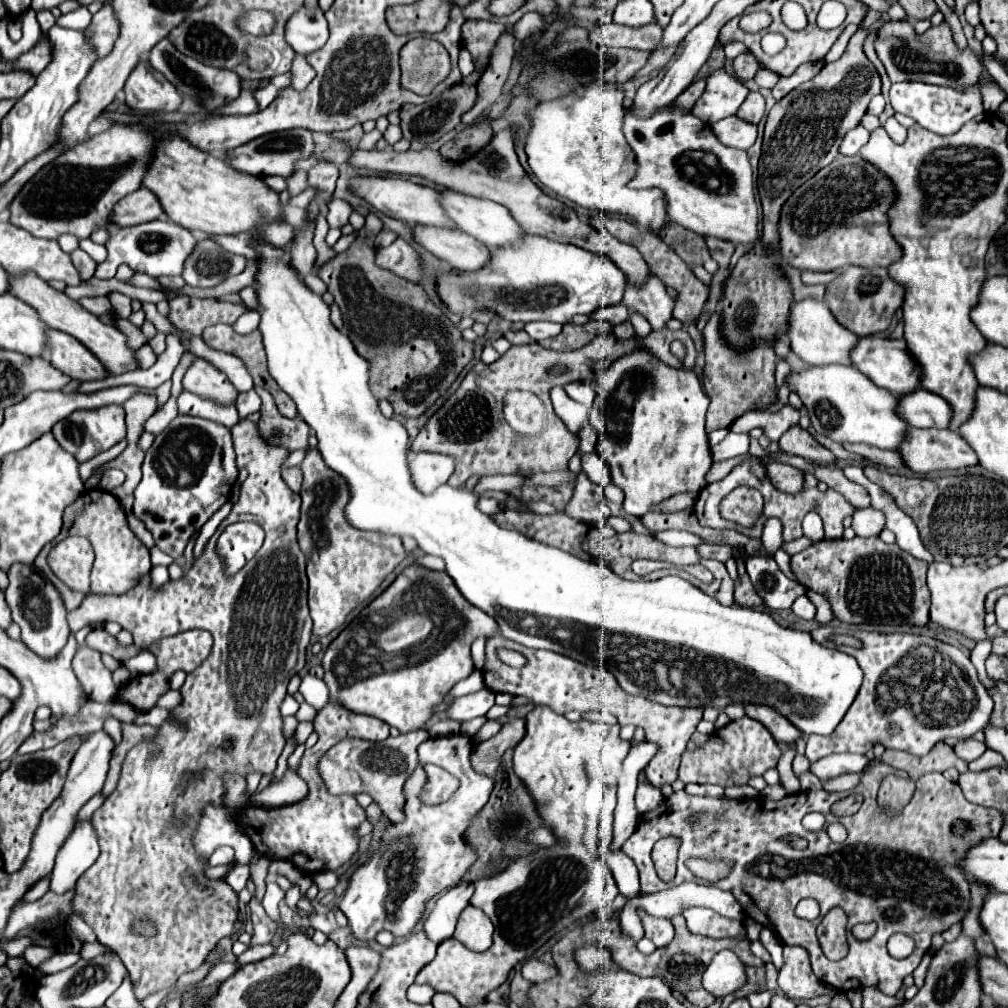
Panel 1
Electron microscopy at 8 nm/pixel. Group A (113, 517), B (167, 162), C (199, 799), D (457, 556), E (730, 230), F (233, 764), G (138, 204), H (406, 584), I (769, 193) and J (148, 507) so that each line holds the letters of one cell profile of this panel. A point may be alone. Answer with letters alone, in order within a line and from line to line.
A
B
C F
D
E
G
H
I
J

